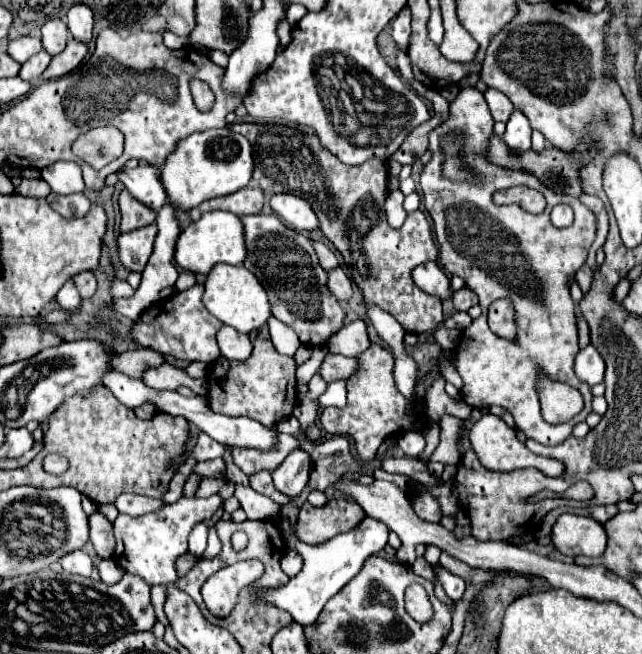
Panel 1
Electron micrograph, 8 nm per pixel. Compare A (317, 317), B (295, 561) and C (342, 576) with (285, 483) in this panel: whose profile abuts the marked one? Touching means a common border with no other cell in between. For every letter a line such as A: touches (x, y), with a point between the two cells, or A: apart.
A: apart
B: apart
C: apart

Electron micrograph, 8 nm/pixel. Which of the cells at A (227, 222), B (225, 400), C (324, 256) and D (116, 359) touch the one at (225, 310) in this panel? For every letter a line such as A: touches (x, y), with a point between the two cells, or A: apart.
A: touches (225, 263)
B: touches (258, 329)
C: apart
D: apart

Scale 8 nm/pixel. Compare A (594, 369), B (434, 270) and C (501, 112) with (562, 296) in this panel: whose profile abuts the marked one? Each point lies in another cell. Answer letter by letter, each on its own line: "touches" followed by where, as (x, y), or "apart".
A: touches (575, 372)
B: touches (443, 268)
C: touches (488, 107)

